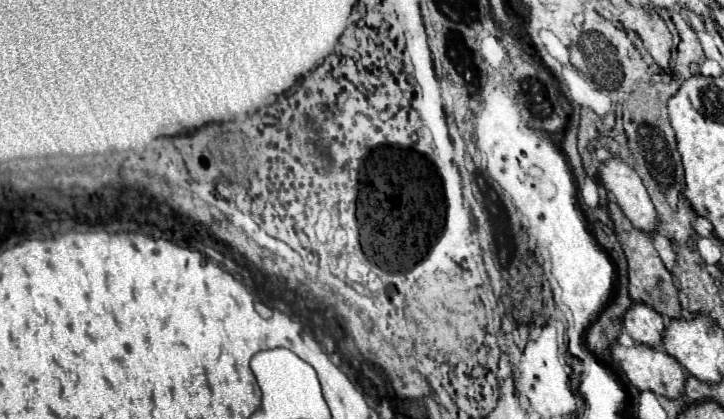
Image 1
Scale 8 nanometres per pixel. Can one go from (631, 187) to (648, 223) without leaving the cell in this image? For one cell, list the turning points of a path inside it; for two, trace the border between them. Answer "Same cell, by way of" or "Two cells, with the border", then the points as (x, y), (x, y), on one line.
Same cell, by way of (641, 193), (649, 219)

